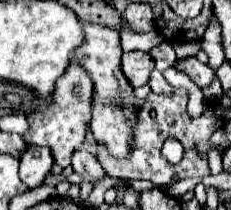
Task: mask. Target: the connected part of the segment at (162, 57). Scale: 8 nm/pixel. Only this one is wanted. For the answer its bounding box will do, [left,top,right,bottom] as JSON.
[150,41,176,71]

